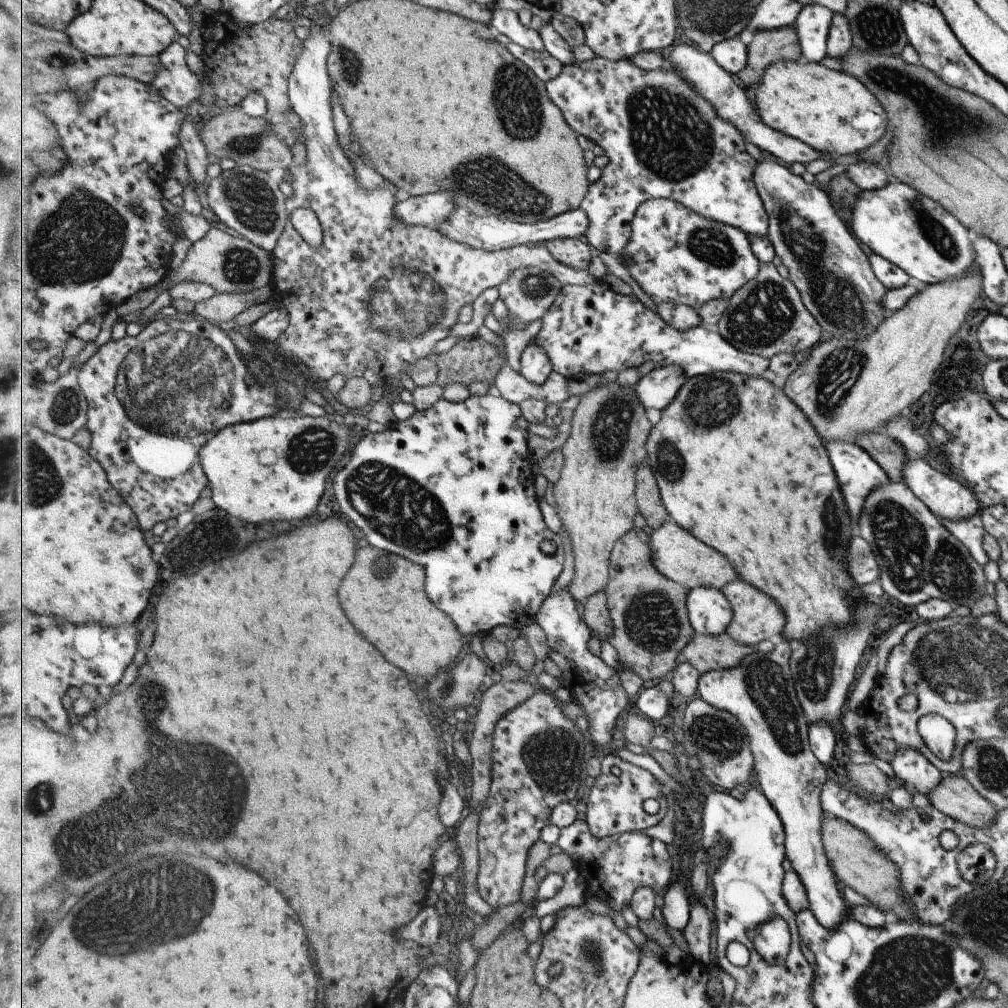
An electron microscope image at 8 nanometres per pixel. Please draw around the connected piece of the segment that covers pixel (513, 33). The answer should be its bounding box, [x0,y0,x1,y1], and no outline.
[491,8,546,52]

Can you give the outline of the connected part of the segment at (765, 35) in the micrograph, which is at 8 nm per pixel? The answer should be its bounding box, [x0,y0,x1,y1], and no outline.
[735,26,802,86]

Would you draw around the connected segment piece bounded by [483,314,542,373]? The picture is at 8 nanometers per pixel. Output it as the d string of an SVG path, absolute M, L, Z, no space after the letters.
M487 314L483 324L500 337L508 365L515 372L520 373L520 356L524 348L529 345L531 338L534 338L539 333L542 326L541 319L534 320L530 324L525 325L523 329L505 329L495 319L494 314Z

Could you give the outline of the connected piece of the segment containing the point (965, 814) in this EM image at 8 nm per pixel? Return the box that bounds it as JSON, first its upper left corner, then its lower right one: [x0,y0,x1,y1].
[925,774,997,828]

